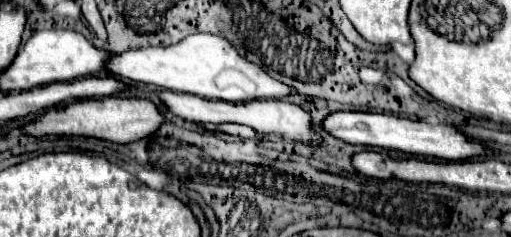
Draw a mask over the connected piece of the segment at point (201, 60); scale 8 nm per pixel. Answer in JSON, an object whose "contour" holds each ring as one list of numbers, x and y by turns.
{"contour":[[190,34,178,44,162,48,140,48,116,54,108,60,108,72,134,82,154,84,172,92,188,92,208,100,226,102,250,102,264,98,286,98,298,94,292,86,272,78,262,66,240,58,236,48,218,34]]}

